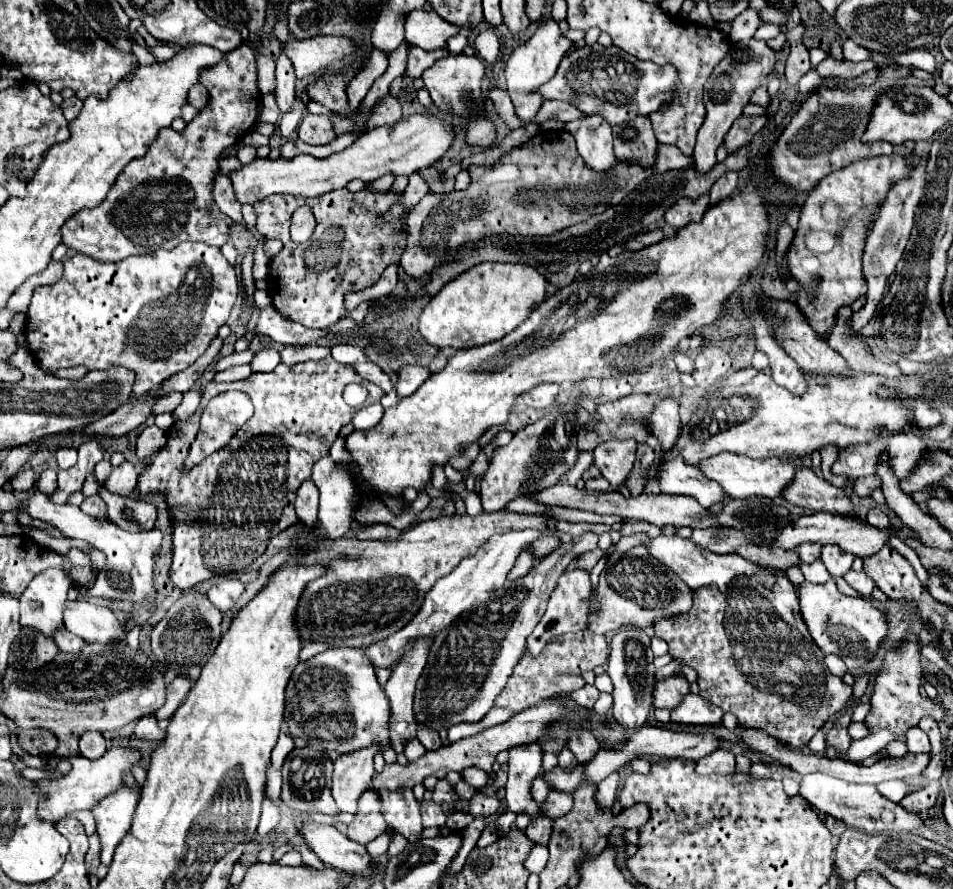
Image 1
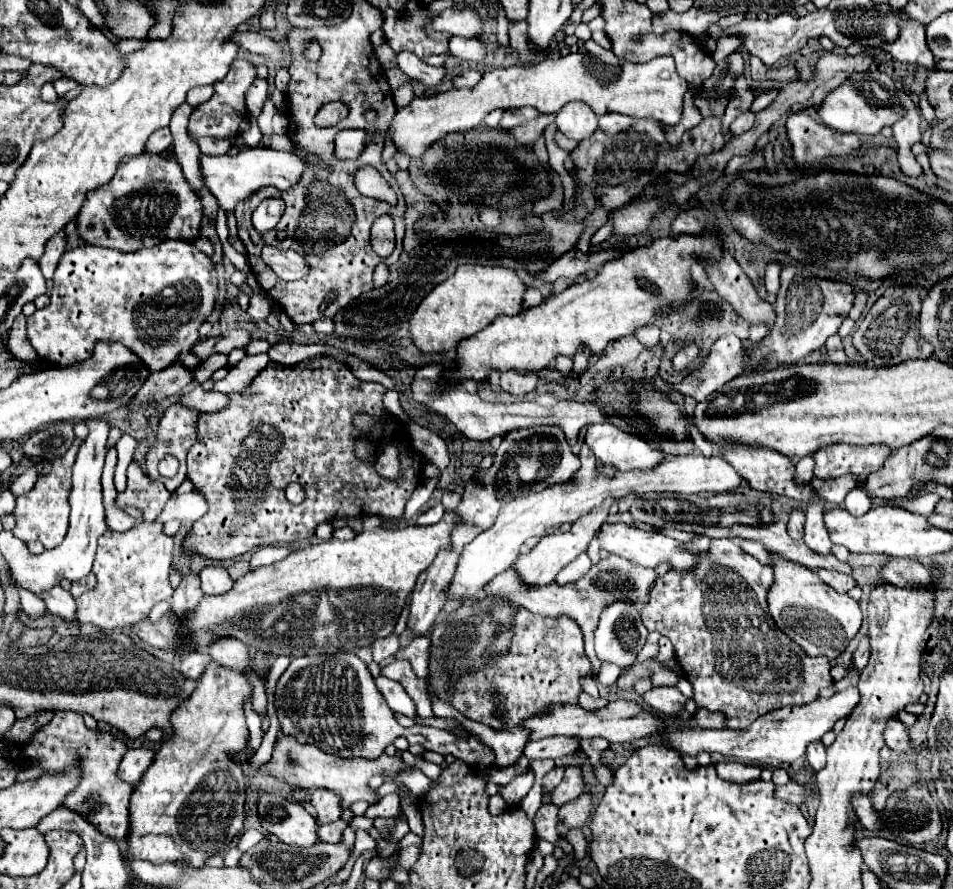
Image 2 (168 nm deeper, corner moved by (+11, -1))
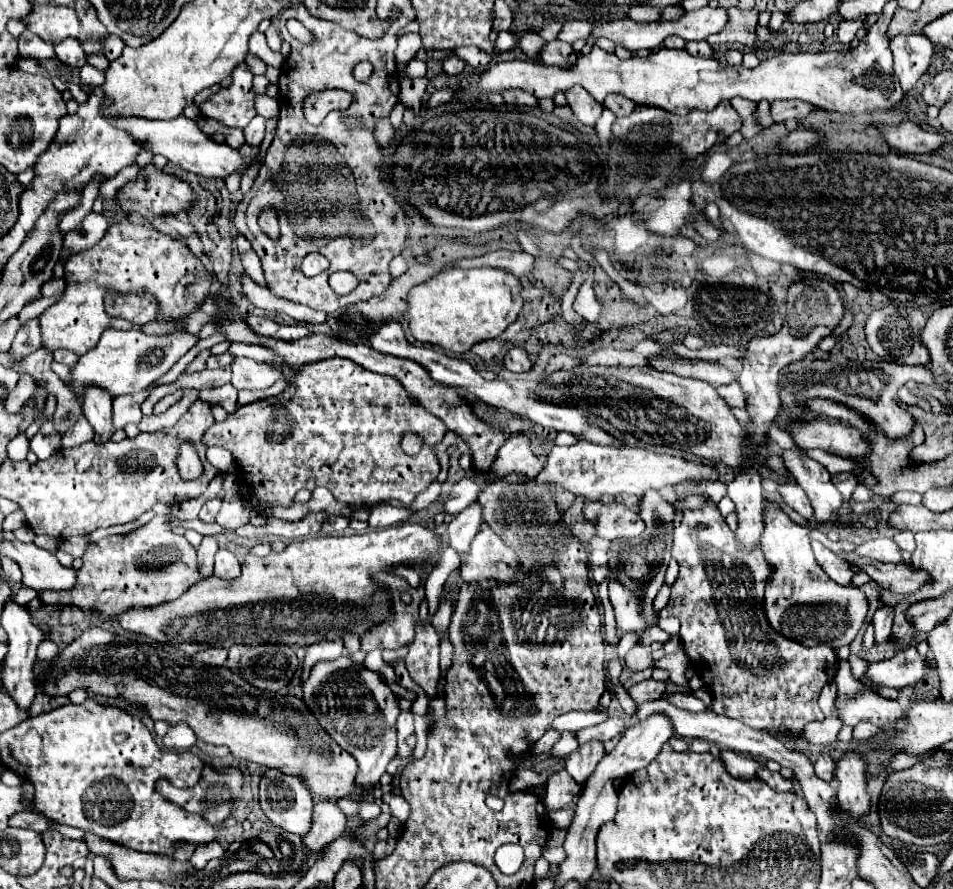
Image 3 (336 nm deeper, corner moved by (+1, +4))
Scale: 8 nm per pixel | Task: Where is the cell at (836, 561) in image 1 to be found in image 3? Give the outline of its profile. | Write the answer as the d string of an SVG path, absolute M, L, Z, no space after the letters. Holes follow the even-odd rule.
M785 449L781 453L785 469L793 475L793 479L805 489L819 523L829 523L835 519L835 509L839 509L841 497L835 485L831 483L829 471L807 457L803 449Z

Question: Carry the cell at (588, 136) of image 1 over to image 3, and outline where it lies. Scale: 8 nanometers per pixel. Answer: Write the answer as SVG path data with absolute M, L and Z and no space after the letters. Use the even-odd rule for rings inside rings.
M579 85L571 87L571 89L565 93L565 97L567 97L567 103L571 105L575 117L577 117L583 125L593 127L593 125L597 123L597 119L601 117L603 105L597 103L583 87L579 87Z

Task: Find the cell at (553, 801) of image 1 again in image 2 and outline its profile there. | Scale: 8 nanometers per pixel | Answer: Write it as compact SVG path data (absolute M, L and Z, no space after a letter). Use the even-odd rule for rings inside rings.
M567 766L563 782L551 792L551 802L553 802L553 806L559 808L559 806L563 806L565 802L577 798L577 794L581 794L581 786L583 786L581 770L579 770L577 766Z

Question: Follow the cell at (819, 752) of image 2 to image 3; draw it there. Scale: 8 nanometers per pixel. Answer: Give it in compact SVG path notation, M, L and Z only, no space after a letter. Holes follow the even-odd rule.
M821 755L815 763L815 773L819 779L823 781L831 781L833 779L833 771L835 771L835 763L829 755Z

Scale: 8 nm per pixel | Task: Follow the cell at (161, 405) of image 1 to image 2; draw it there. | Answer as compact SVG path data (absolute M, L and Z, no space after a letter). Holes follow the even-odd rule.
M195 386L191 392L179 398L179 404L195 412L215 412L227 406L227 396L221 392L207 392L201 386Z

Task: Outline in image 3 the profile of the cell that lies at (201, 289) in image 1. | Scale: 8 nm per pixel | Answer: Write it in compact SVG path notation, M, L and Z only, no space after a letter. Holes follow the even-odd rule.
M119 221L113 223L105 237L101 239L101 243L97 243L93 249L79 253L75 257L71 257L65 265L65 279L67 279L67 289L65 295L59 299L57 305L49 307L43 315L41 315L41 333L43 333L43 347L47 349L69 349L77 355L87 353L89 349L93 349L101 337L101 333L105 329L126 329L127 321L123 321L121 317L111 317L105 311L103 305L103 297L109 289L113 291L121 291L121 293L153 293L161 305L161 315L157 317L157 321L147 323L141 331L145 333L171 333L173 329L181 329L179 325L167 325L167 323L159 323L161 317L185 317L191 315L195 309L201 307L201 303L205 299L211 297L211 279L213 275L205 271L205 267L195 259L195 255L191 253L191 249L175 239L169 237L165 233L159 233L147 225L139 225L139 223L129 223L129 221Z

